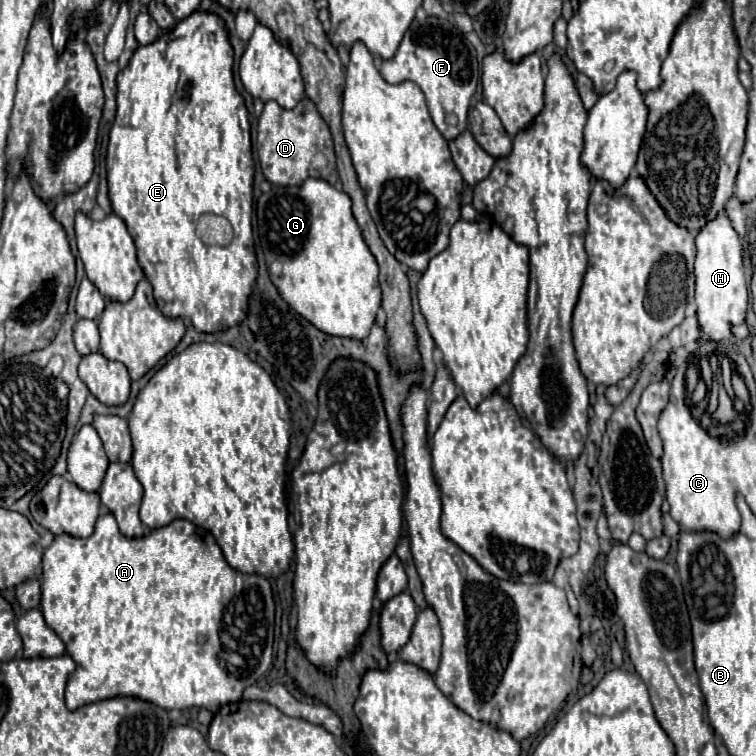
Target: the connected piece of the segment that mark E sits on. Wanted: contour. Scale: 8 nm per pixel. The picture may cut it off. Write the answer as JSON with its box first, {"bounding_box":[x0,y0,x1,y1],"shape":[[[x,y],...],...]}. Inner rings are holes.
{"bounding_box":[106,12,256,332],"shape":[[[194,12],[186,20],[178,22],[176,28],[170,34],[160,34],[160,38],[150,46],[140,46],[130,64],[118,74],[118,112],[114,126],[110,130],[108,150],[106,150],[106,176],[108,176],[108,198],[112,204],[112,212],[120,216],[126,222],[126,228],[130,236],[134,238],[134,244],[138,248],[138,262],[154,286],[154,300],[160,308],[160,312],[168,318],[188,318],[194,330],[198,332],[222,332],[226,328],[232,328],[244,320],[244,312],[248,312],[248,292],[252,292],[252,280],[256,280],[256,252],[252,242],[252,196],[254,196],[254,158],[252,158],[252,144],[250,144],[250,124],[248,124],[248,112],[244,106],[242,96],[234,88],[232,78],[232,46],[228,42],[228,34],[224,30],[224,22],[206,12]],[[168,108],[174,110],[174,130],[168,132]],[[206,212],[224,216],[230,220],[234,228],[234,240],[232,248],[226,246],[206,246],[198,234],[196,224],[198,218]]]}

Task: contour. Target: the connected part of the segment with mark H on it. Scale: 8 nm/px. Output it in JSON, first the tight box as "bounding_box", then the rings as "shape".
{"bounding_box":[696,214,746,340],"shape":[[[720,214],[716,220],[708,222],[704,230],[696,236],[696,306],[698,306],[698,326],[708,340],[728,340],[732,338],[732,326],[746,322],[746,278],[742,268],[740,240],[730,220]]]}

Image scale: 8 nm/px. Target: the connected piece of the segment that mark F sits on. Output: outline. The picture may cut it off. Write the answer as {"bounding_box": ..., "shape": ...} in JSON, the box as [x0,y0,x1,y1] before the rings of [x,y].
{"bounding_box":[382,14,480,140],"shape":[[[416,14],[412,26],[404,34],[400,48],[392,60],[382,62],[382,76],[390,84],[402,84],[410,80],[420,86],[426,96],[430,116],[444,136],[444,140],[456,140],[468,128],[468,110],[472,104],[472,96],[476,94],[480,66],[476,58],[474,46],[466,40],[466,36],[448,20]]]}

